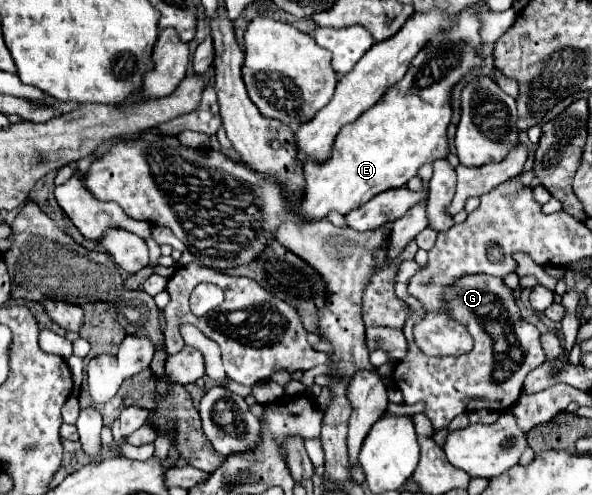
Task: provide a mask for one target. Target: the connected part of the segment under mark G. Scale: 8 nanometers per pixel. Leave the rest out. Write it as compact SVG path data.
M415 261L401 263L395 285L397 295L411 307L411 315L403 327L409 341L409 353L395 365L393 371L393 383L401 389L405 403L425 403L425 415L433 423L433 433L445 429L453 417L481 407L491 411L507 411L517 403L527 373L545 361L539 329L521 319L515 291L511 291L503 279L483 273L463 275L449 287L449 317L459 325L465 325L473 337L473 349L463 355L451 355L451 361L435 361L425 355L413 339L413 325L425 317L425 309L421 301L407 291L407 283L419 271L421 267Z

